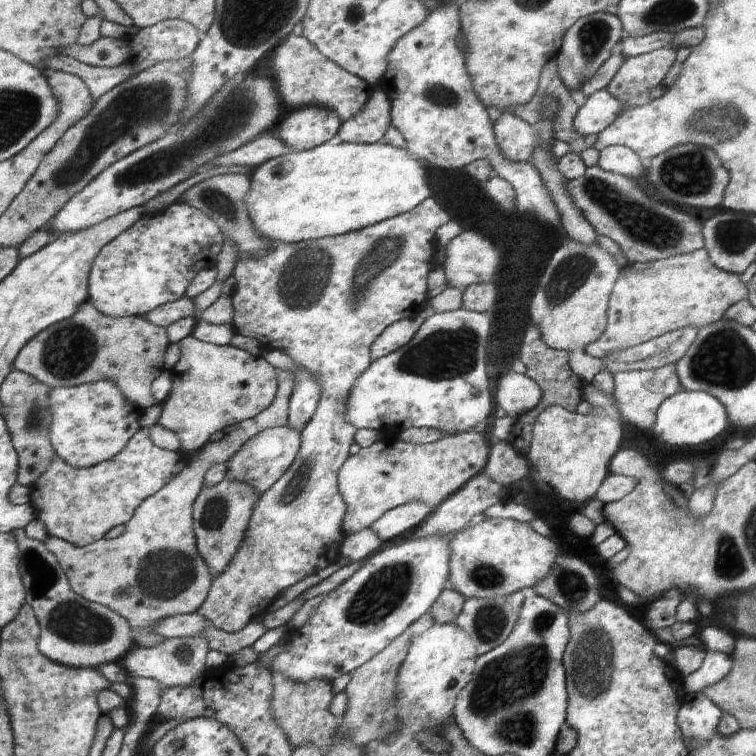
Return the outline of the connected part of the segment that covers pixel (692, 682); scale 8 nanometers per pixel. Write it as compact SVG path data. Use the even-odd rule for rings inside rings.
M707 650L702 666L695 673L683 678L681 689L678 690L678 697L682 699L687 693L696 694L696 692L704 690L706 686L720 682L730 672L732 664L733 656L730 654Z

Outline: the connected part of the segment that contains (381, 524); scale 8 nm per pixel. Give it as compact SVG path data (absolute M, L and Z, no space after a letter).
M410 500L410 502L386 512L369 527L369 530L378 534L382 543L388 542L400 534L406 534L406 532L418 528L431 512L430 506L424 504L422 500Z

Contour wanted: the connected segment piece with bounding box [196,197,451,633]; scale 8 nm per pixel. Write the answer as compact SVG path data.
M429 197L423 202L420 202L418 206L414 206L412 210L404 212L404 214L398 214L398 216L394 216L383 222L366 226L366 228L360 228L360 230L356 230L356 232L348 232L347 234L342 234L342 236L328 236L315 240L300 241L298 243L276 243L270 246L272 250L270 250L270 254L266 254L264 258L248 258L248 260L242 260L242 258L240 258L238 262L236 262L232 272L232 278L236 282L236 292L231 297L231 302L235 309L233 327L236 329L236 333L255 338L260 342L263 349L272 350L276 348L276 350L286 352L298 366L302 366L306 372L318 376L320 386L322 386L322 396L320 396L318 408L316 408L312 419L306 424L304 430L302 430L301 446L296 460L292 462L292 465L286 470L286 473L282 474L282 476L274 482L271 488L268 488L266 492L260 495L256 506L254 506L254 512L252 512L248 527L246 528L245 538L240 542L240 548L234 552L234 556L230 558L228 566L226 566L216 578L211 578L210 590L208 590L206 600L204 600L202 606L196 610L196 614L208 618L208 620L212 622L212 626L216 626L218 630L226 633L242 630L242 628L256 616L265 614L274 601L280 598L280 595L288 588L311 574L315 574L319 570L336 563L341 558L341 544L347 537L347 534L344 533L344 528L342 528L347 509L346 502L344 502L344 498L342 498L342 494L340 494L340 490L338 490L337 475L340 468L344 465L344 462L346 462L350 456L349 449L352 444L355 443L355 435L357 432L357 429L346 420L346 402L348 402L348 396L350 396L350 390L352 390L356 378L373 362L370 356L370 346L372 346L372 342L374 342L390 324L394 324L396 320L404 318L407 314L411 317L419 316L424 310L429 300L428 275L435 268L433 265L433 252L436 248L436 230L449 220L451 219L448 212L443 210L434 198Z

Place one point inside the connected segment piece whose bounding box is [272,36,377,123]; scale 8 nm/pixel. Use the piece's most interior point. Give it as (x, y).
(305, 77)

